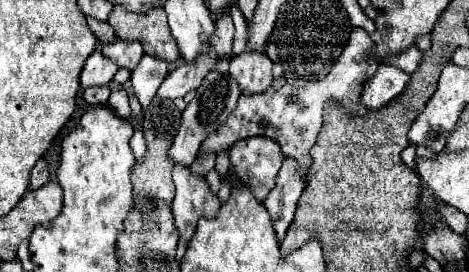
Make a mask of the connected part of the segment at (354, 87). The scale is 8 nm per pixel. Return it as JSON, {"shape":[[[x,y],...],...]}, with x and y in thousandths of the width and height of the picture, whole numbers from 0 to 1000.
{"shape":[[[757,99],[751,107],[744,158],[736,165],[736,188],[727,195],[727,217],[706,246],[706,261],[687,290],[659,298],[646,320],[629,320],[608,305],[608,320],[599,327],[582,327],[576,320],[569,335],[561,335],[557,349],[535,349],[518,371],[518,349],[505,379],[505,393],[497,401],[497,415],[488,423],[488,438],[480,445],[480,460],[471,460],[454,496],[446,496],[446,511],[433,518],[429,555],[475,555],[484,540],[497,533],[497,518],[510,518],[518,504],[535,504],[535,496],[565,496],[574,511],[586,511],[599,533],[599,555],[608,570],[620,570],[633,585],[646,643],[655,643],[659,607],[663,607],[663,577],[659,577],[659,548],[672,533],[672,511],[684,482],[689,460],[689,386],[701,364],[714,364],[723,379],[731,379],[748,415],[774,423],[778,393],[765,371],[765,342],[770,320],[783,290],[791,290],[791,276],[800,268],[808,224],[795,202],[795,151],[783,129],[778,107]]]}

